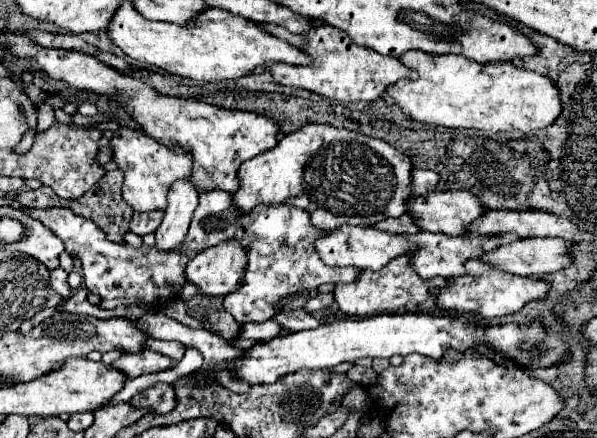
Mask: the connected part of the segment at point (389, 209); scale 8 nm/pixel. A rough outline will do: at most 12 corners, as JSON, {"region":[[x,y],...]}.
{"region":[[304,125],[240,165],[232,205],[332,231],[406,213],[410,159]]}

